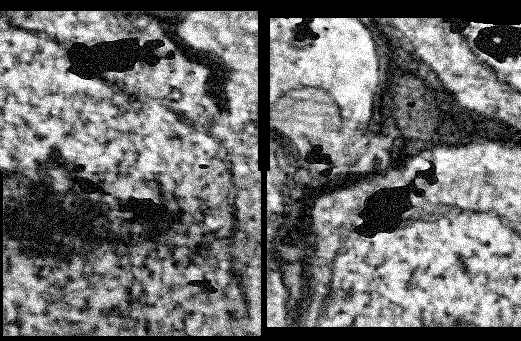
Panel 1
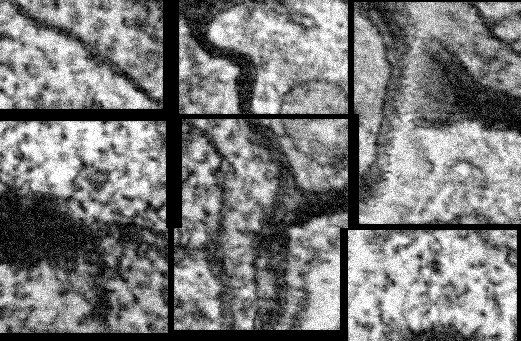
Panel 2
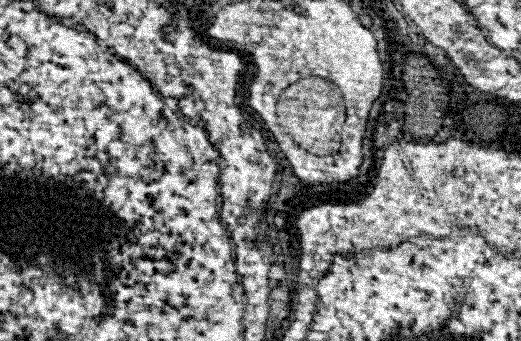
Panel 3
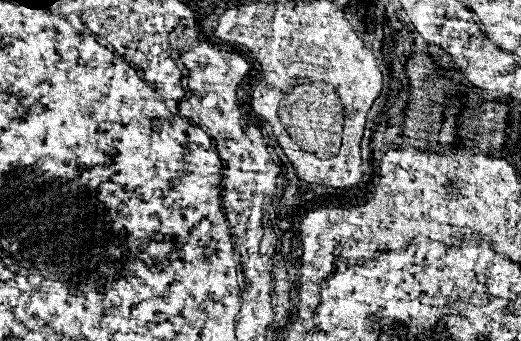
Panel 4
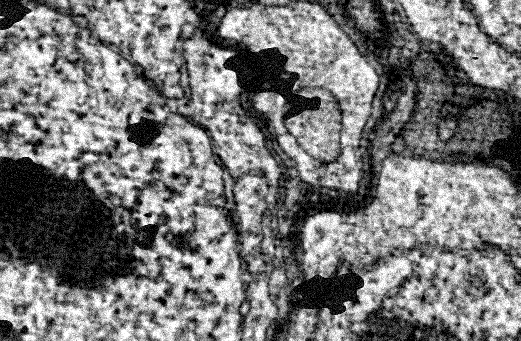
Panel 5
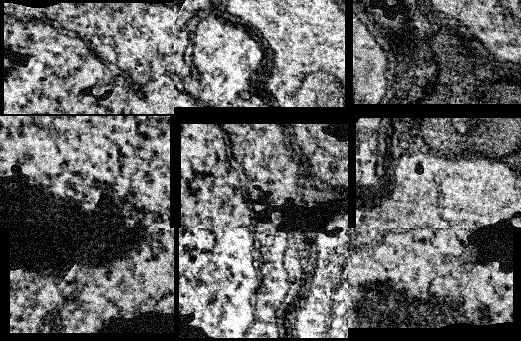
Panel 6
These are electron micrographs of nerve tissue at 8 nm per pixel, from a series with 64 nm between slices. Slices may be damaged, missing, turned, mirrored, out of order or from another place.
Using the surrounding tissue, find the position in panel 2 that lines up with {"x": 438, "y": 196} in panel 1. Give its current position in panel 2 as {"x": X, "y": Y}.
{"x": 428, "y": 199}

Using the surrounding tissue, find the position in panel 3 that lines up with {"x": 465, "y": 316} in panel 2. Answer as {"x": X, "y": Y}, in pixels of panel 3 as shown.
{"x": 468, "y": 320}

